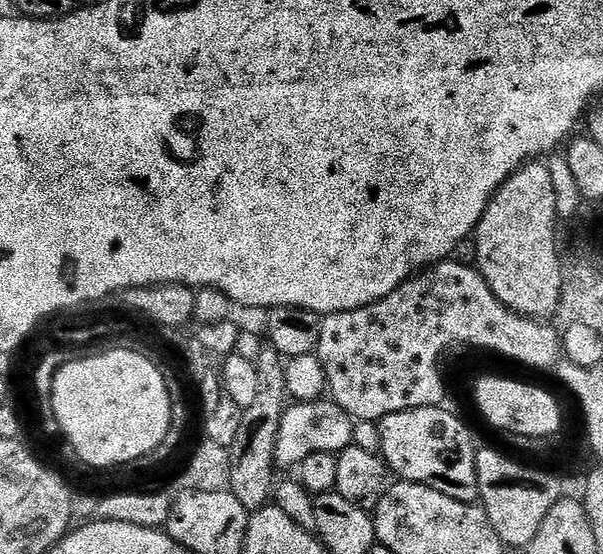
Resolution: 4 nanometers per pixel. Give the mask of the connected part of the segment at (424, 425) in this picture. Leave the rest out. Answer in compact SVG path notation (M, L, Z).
M442 406L409 409L401 413L393 413L389 417L380 419L381 454L384 463L392 472L395 471L400 480L409 483L423 483L427 487L445 493L445 497L453 497L462 503L474 503L479 497L479 482L477 481L477 465L475 453L477 444L471 436L471 431L451 411L443 411Z

